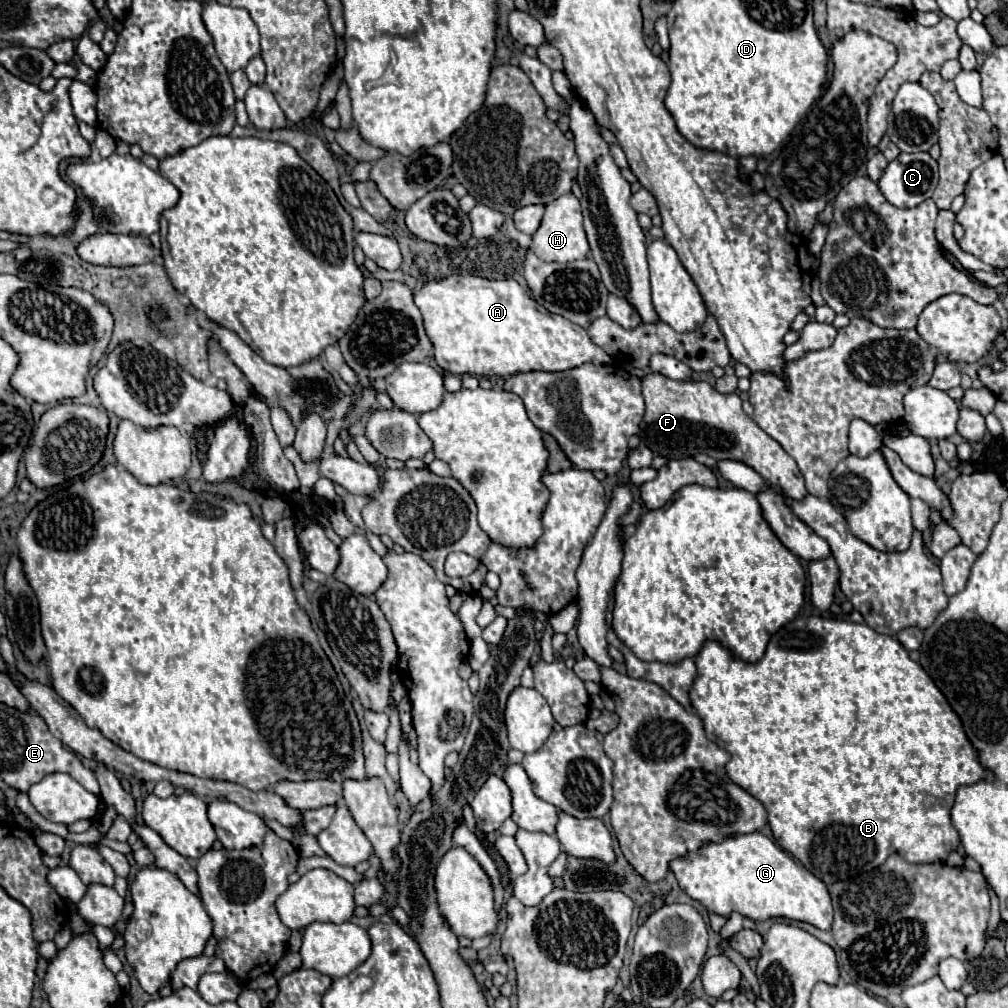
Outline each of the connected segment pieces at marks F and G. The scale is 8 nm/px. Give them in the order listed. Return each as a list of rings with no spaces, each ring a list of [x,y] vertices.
[[[650,372],[642,376],[642,396],[646,402],[646,414],[638,436],[654,454],[672,460],[702,452],[714,460],[730,458],[746,462],[768,482],[780,486],[790,498],[798,500],[806,496],[804,478],[794,458],[790,458],[776,440],[772,440],[750,416],[744,414],[742,400],[736,392],[720,394],[708,382],[676,382]]]
[[[760,832],[728,836],[722,842],[686,852],[670,862],[670,870],[686,896],[720,916],[740,912],[756,922],[782,916],[808,922],[820,930],[830,930],[832,926],[828,886],[820,878],[814,878],[814,874],[800,866],[786,850]]]

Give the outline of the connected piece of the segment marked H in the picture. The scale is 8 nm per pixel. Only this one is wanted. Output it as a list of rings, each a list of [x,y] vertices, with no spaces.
[[[564,194],[546,206],[540,228],[532,234],[532,250],[544,262],[574,262],[588,256],[590,246],[582,226],[582,208],[574,194]]]

